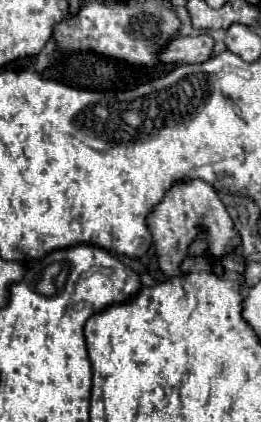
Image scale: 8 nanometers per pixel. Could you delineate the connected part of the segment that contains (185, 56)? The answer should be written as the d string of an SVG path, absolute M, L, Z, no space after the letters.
M206 34L194 36L194 38L176 36L160 54L160 60L168 64L196 64L212 58L214 56L212 50L214 50L212 36L206 36Z

